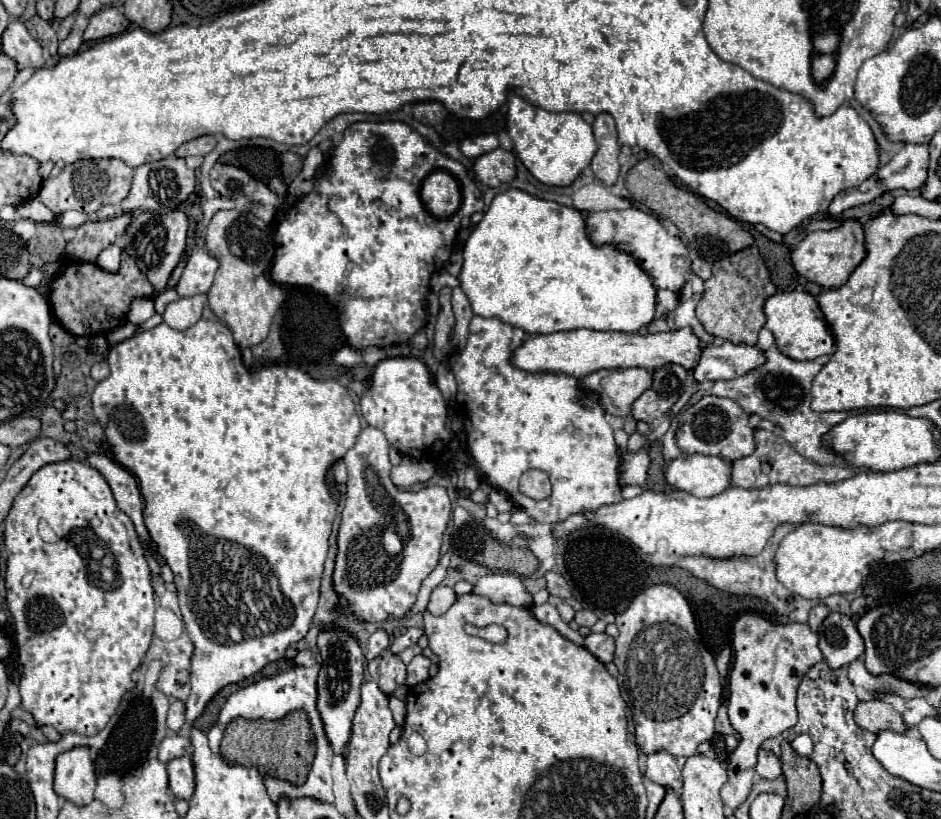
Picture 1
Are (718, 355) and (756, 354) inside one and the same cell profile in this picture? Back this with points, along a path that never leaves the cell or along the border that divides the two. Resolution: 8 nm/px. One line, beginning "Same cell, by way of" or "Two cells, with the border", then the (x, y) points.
Same cell, by way of (735, 359)

